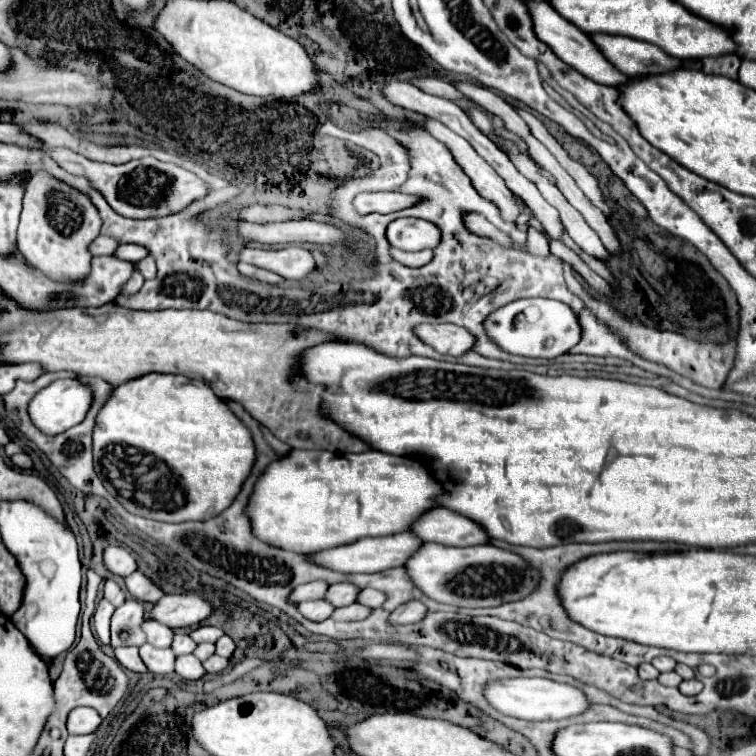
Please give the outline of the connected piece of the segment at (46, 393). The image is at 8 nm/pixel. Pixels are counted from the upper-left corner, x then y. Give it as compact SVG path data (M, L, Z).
M59 379L41 389L29 403L31 423L45 435L59 435L83 421L91 391L77 379Z

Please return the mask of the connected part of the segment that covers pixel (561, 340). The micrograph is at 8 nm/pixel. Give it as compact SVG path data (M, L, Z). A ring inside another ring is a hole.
M517 299L511 301L493 313L483 323L489 339L503 351L511 355L535 357L535 359L553 359L567 353L573 345L579 343L581 327L573 311L553 299Z

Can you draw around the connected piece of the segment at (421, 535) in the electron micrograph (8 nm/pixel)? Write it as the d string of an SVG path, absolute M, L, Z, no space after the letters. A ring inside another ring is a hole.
M445 507L423 511L409 525L409 533L423 543L439 543L447 547L469 547L489 541L487 533L477 523Z

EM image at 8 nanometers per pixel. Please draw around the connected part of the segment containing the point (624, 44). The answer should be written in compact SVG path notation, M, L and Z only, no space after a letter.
M595 33L591 35L591 41L597 45L603 57L627 77L639 77L647 73L665 73L681 65L679 59L669 57L659 47L645 41L631 39L631 37Z

